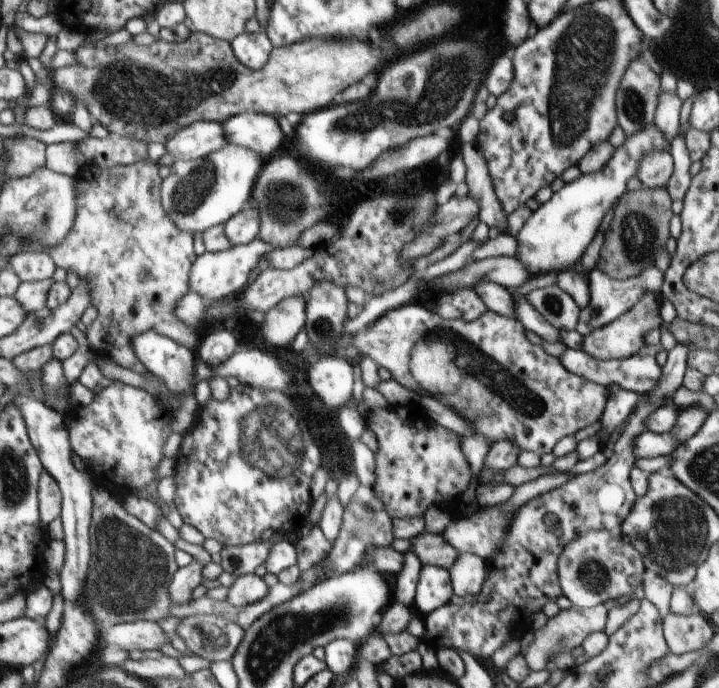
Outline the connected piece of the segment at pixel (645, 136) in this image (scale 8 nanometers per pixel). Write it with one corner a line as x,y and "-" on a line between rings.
654,124
626,137
624,144
615,149
609,164
597,173
583,174
555,192
548,202
532,213
515,236
518,243
517,255
532,276
542,273
565,271
578,266
588,244
594,240
604,215
619,201
626,191
628,179
637,174
639,160
651,150
668,149
670,143

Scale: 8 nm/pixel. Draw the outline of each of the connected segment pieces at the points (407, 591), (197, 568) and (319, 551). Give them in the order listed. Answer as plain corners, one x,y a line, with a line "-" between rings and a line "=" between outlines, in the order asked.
409,550
403,553
403,555
403,567
397,576
392,602
399,603
403,607
414,611
417,582
423,566
416,553
=
193,560
190,564
177,567
169,584
169,599
175,605
184,605
192,600
192,592
204,580
203,567
=
319,522
307,537
300,537
297,550
297,565
303,573
320,563
331,551
331,543
320,528

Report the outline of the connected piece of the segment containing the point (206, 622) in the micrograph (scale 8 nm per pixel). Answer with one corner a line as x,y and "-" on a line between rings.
195,614
184,617
177,629
186,646
209,661
230,660
246,632
224,615

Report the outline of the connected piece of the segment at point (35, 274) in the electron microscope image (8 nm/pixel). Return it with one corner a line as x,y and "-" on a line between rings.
18,251
11,256
9,263
22,282
30,283
52,279
57,267
50,255
42,251

